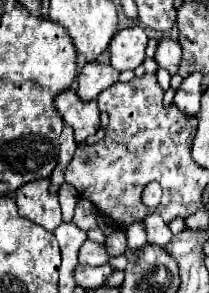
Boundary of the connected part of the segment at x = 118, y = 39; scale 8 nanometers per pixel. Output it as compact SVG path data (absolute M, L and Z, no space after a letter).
M140 26L124 28L118 34L114 34L114 38L110 40L110 46L108 46L112 66L120 72L134 70L136 66L140 66L142 60L146 58L146 54L144 54L146 42L148 42L148 36Z

